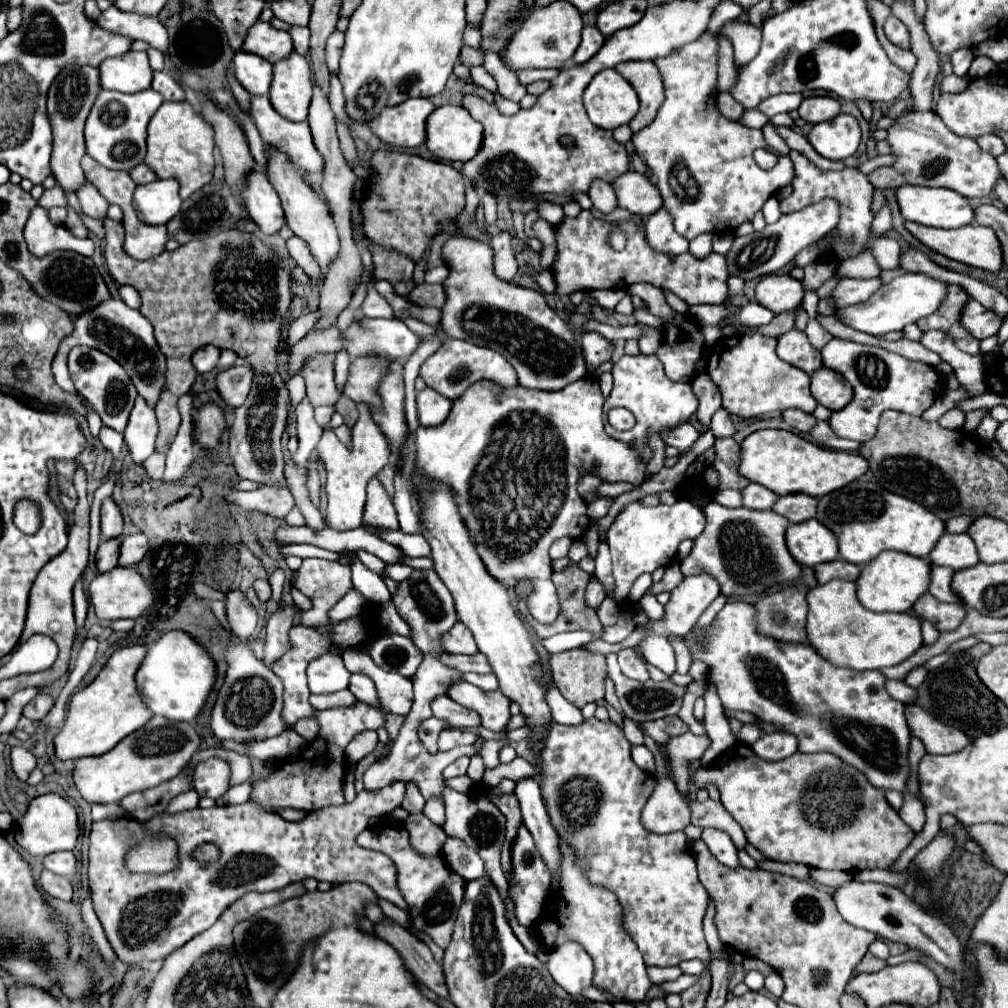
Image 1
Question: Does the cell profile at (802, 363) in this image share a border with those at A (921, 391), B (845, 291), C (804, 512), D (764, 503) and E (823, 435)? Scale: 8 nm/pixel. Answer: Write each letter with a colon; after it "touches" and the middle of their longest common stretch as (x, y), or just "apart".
A: touches (821, 358)
B: apart
C: apart
D: apart
E: apart

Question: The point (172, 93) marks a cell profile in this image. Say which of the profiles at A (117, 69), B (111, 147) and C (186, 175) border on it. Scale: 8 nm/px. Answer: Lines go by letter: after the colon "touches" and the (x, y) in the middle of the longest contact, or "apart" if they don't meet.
A: touches (152, 78)
B: touches (158, 93)
C: touches (174, 101)

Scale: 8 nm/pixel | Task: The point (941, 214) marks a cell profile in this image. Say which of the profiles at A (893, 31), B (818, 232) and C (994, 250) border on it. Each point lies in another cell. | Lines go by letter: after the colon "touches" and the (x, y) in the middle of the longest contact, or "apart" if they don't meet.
A: apart
B: apart
C: touches (938, 227)

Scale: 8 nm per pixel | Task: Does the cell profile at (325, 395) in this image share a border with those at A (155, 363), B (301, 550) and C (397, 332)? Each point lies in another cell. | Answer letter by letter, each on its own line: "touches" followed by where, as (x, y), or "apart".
A: apart
B: apart
C: touches (316, 356)

